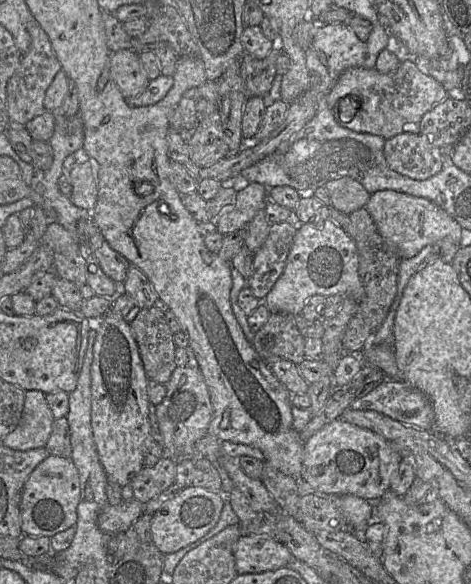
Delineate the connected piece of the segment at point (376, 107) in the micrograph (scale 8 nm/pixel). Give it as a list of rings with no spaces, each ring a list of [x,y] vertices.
[[[402,61],[389,73],[381,73],[375,68],[360,67],[342,72],[325,95],[328,107],[337,121],[337,102],[348,95],[358,97],[359,108],[351,120],[339,124],[356,132],[382,136],[386,140],[402,132],[418,132],[418,124],[423,115],[445,100],[448,91],[436,79],[423,72],[416,63]]]

